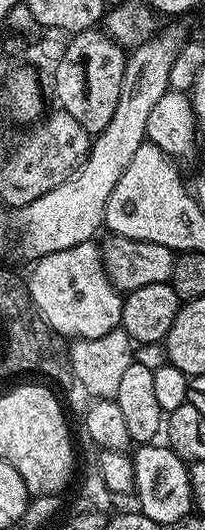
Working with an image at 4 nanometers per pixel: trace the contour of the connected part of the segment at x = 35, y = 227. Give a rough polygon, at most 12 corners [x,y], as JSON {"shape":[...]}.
{"shape":[[162,29],[127,54],[112,121],[84,165],[17,208],[40,260],[91,242],[147,142],[188,36]]}

